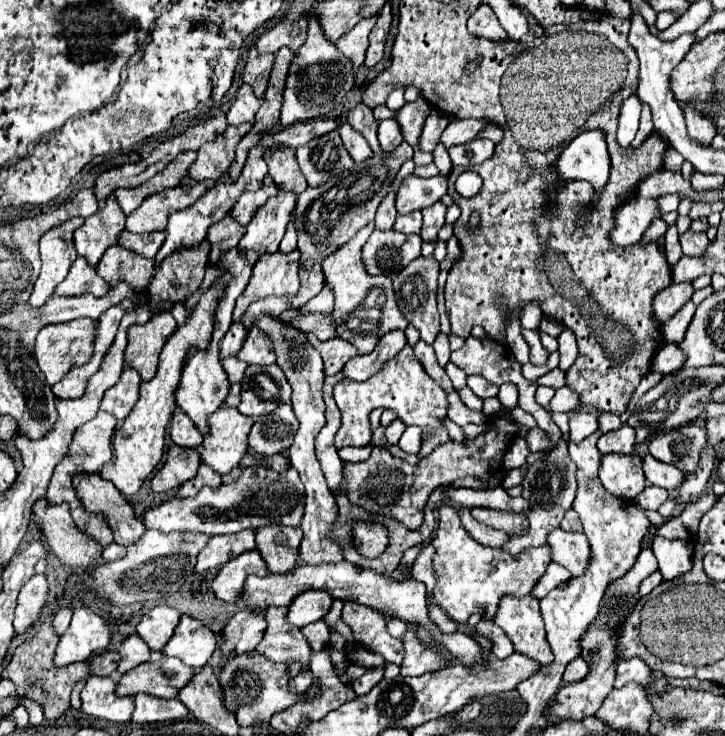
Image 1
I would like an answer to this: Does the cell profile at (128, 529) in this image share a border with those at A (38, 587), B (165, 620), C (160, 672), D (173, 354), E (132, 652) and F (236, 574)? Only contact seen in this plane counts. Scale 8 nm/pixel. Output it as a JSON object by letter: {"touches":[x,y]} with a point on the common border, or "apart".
{"A":"apart","B":"apart","C":"apart","D":{"touches":[112,484]},"E":"apart","F":"apart"}

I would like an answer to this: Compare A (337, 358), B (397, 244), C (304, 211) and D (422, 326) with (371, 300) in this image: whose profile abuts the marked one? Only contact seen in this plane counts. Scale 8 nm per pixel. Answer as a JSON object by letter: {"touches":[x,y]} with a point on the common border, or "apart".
{"A":{"touches":[348,342]},"B":{"touches":[364,261]},"C":{"touches":[338,247]},"D":{"touches":[397,304]}}

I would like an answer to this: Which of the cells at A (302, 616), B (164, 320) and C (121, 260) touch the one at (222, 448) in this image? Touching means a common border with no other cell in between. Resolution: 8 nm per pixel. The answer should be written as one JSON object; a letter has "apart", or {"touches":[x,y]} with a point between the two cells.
{"A":"apart","B":"apart","C":"apart"}

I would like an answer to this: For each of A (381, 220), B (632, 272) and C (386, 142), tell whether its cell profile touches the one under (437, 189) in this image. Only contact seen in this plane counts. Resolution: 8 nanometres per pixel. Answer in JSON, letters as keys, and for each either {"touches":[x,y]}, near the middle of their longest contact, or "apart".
{"A":{"touches":[394,206]},"B":{"touches":[447,185]},"C":"apart"}

